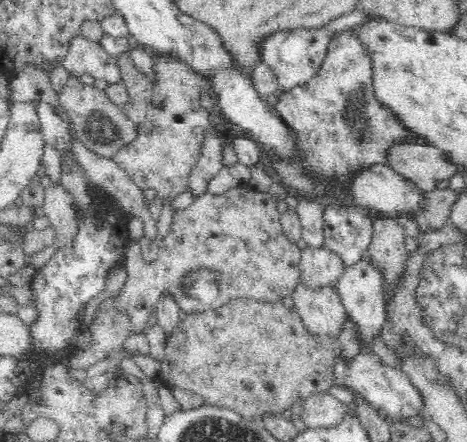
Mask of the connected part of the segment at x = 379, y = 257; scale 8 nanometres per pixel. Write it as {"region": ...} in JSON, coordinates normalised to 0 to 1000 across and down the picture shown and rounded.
{"region":[[[803,489],[797,505],[797,538],[788,559],[790,584],[822,618],[829,647],[829,674],[839,674],[839,652],[863,615],[863,590],[869,588],[865,536],[869,523],[842,489]]]}

